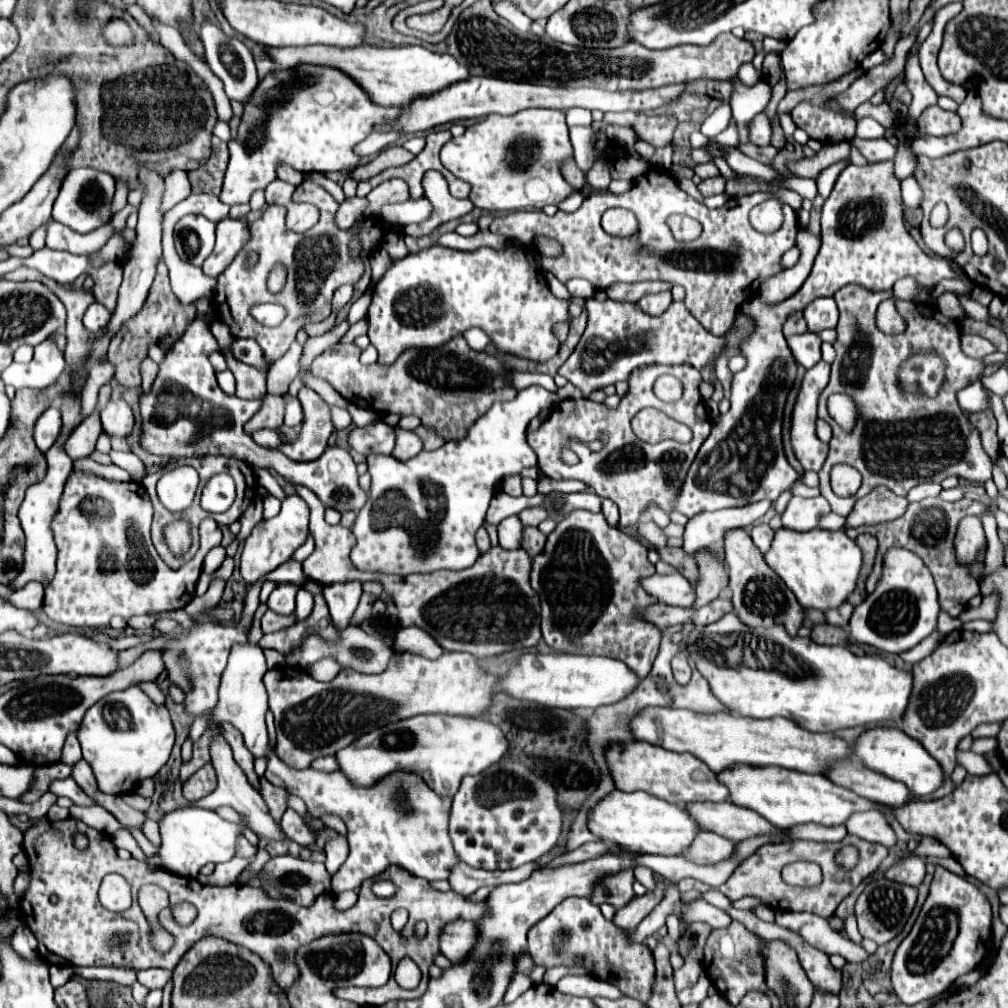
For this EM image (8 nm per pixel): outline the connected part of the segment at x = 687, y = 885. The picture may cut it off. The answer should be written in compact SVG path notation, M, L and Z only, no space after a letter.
M686 877L686 879L682 879L682 881L678 883L678 889L680 889L682 893L686 893L686 891L690 891L690 889L696 889L696 891L704 893L704 891L710 891L712 887L710 887L710 885L704 885L704 883L696 881L696 879L690 879L690 877Z

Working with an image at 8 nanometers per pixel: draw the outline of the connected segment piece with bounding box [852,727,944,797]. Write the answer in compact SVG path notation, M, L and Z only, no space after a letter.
M896 727L868 729L856 737L856 743L852 747L856 749L854 755L858 755L858 759L864 765L868 765L870 769L874 769L878 773L884 773L886 777L892 777L894 781L904 783L908 787L908 791L916 797L930 795L944 783L944 773L942 773L942 767L938 765L938 761L934 761L928 755L928 751L924 751L924 747L920 743L916 743L916 739L908 737L906 733L902 733Z

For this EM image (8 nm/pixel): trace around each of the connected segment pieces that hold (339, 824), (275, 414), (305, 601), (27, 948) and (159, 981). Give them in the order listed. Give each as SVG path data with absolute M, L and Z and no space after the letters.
M324 815L324 817L320 817L320 819L322 819L322 823L324 823L326 827L336 829L342 837L346 837L346 825L344 825L344 821L342 821L340 817L336 817L336 815Z
M266 395L262 399L262 407L260 411L244 425L244 431L252 433L256 429L276 429L282 425L282 417L284 417L284 401L280 395Z
M300 587L298 595L296 595L296 615L298 615L298 621L306 619L312 613L312 607L314 607L312 595L308 595L308 591L304 587Z
M24 923L18 925L16 933L14 933L14 939L12 939L12 947L24 955L26 959L34 959L36 955L36 939L32 935L32 931L28 931L28 927L24 927Z
M144 969L138 971L138 981L148 989L162 989L170 981L172 971L168 969Z

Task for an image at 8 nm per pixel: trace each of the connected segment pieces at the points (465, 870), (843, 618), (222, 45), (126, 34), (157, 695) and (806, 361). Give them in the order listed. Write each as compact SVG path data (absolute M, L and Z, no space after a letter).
M456 863L452 867L452 873L448 877L450 889L458 895L472 895L480 887L496 887L502 883L514 883L524 881L532 869L540 869L540 865L530 863L518 869L510 871L484 871L484 869L472 869L466 863Z
M842 603L840 607L836 607L836 609L828 609L828 611L824 611L824 617L826 617L826 621L830 623L830 625L840 625L840 627L846 627L848 625L848 619L850 619L850 615L852 615L852 605L850 603Z
M206 21L202 25L200 39L202 39L204 49L206 49L206 61L208 61L210 69L212 69L212 73L216 77L220 77L220 81L224 83L224 91L226 91L228 99L234 99L234 101L240 101L240 103L248 103L248 99L252 97L254 89L258 87L256 65L254 65L254 59L252 59L252 53L248 51L248 47L242 45L234 37L226 37L224 31L220 27L214 27L210 21Z
M110 19L104 27L104 39L114 47L130 47L134 43L134 33L124 19Z
M142 681L142 683L138 683L138 685L140 685L140 689L142 689L154 703L166 703L166 693L158 687L156 681Z
M806 331L802 335L792 335L788 339L788 347L790 347L792 355L806 369L814 367L820 361L820 345L822 345L822 339L810 331Z

